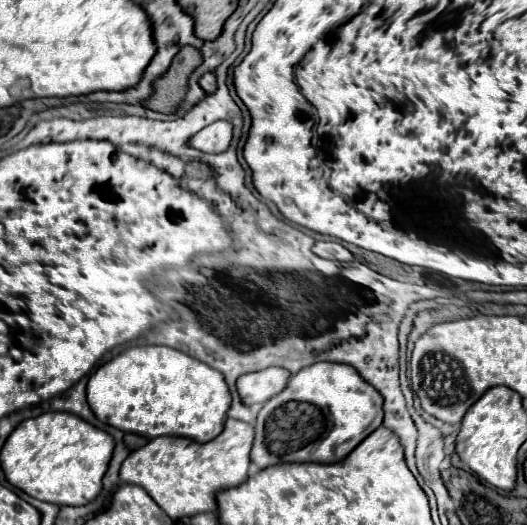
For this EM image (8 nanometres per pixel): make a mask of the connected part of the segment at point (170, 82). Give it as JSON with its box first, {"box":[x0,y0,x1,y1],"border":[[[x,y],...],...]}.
{"box":[142,46,202,114],"border":[[[192,46],[180,48],[168,72],[154,82],[152,94],[146,100],[142,100],[142,106],[154,112],[164,112],[164,114],[174,112],[184,98],[188,76],[194,72],[194,68],[200,66],[200,62],[202,62],[202,54],[196,48]]]}

